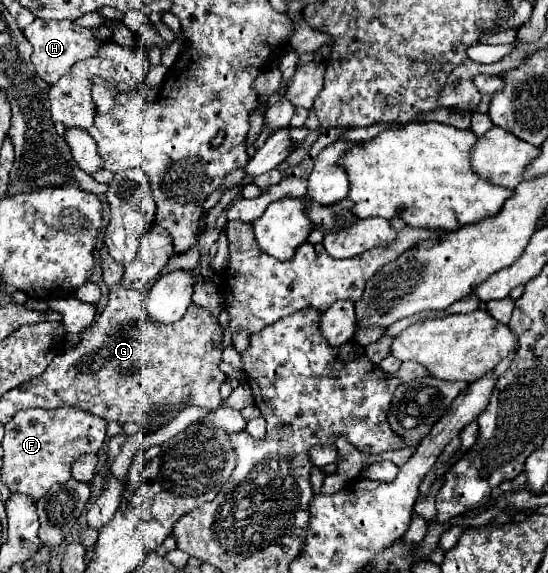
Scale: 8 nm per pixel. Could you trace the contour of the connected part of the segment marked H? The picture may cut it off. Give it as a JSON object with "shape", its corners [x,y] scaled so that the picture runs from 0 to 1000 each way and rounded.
{"shape":[[[66,31],[62,42],[44,49],[44,63],[51,66],[51,73],[62,84],[58,112],[66,119],[66,129],[73,136],[80,136],[88,147],[99,147],[102,140],[109,140],[109,133],[124,129],[128,119],[139,108],[146,108],[153,101],[179,98],[179,87],[190,77],[186,70],[175,66],[172,49],[139,45],[131,35],[77,35],[77,31]]]}

